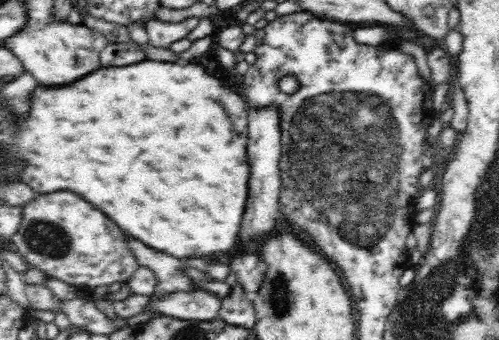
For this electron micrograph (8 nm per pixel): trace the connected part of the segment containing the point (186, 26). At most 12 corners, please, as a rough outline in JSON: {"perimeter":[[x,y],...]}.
{"perimeter":[[151,18],[144,23],[149,46],[171,45],[197,27],[200,18],[179,23]]}

